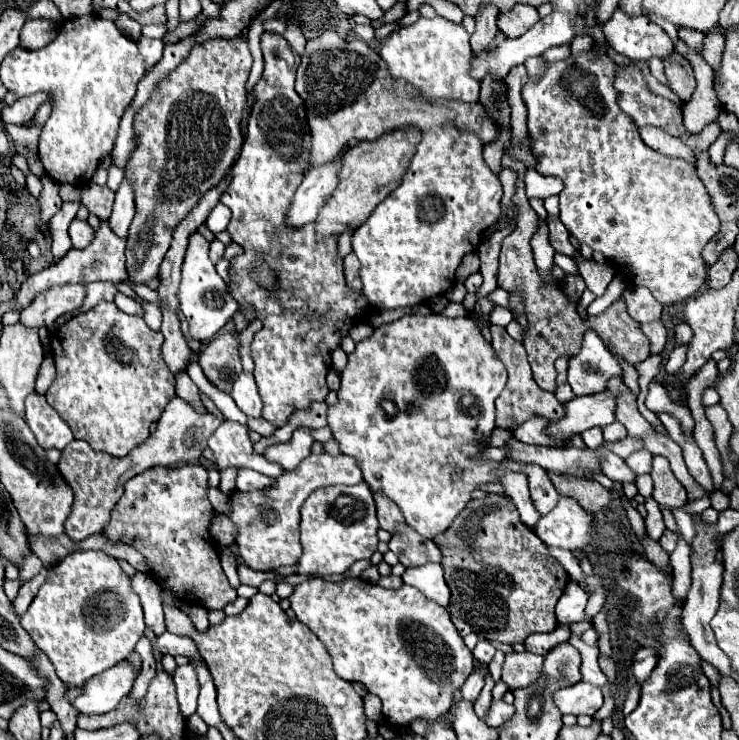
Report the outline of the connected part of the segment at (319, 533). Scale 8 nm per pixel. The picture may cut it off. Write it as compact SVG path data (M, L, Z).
M364 481L352 487L332 485L312 491L300 507L300 515L300 541L304 553L298 563L298 573L344 573L354 561L370 559L376 551L376 533L380 525L376 519L374 495Z

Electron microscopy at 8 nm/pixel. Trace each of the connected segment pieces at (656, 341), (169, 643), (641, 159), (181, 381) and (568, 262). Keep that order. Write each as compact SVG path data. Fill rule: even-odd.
M646 323L642 325L644 335L650 339L650 353L658 354L664 348L664 341L667 339L668 330L664 327L664 323Z
M166 631L164 635L158 637L158 651L162 655L166 655L166 653L184 655L184 657L190 659L190 663L202 663L204 665L204 659L198 653L196 643L190 637L184 637L184 635L174 635L174 633Z
M588 51L580 57L570 57L566 61L558 61L558 63L550 63L546 67L544 77L538 83L528 81L522 89L522 97L524 103L528 107L528 133L534 141L534 153L538 157L538 165L536 171L542 175L554 175L560 177L564 181L564 191L560 193L560 219L562 223L568 227L568 231L578 239L578 243L586 243L590 249L602 251L604 257L614 263L618 267L618 271L624 271L624 277L632 283L632 285L642 285L646 289L650 289L650 293L662 303L662 305L674 305L674 303L682 303L686 299L690 299L692 295L696 295L696 291L702 287L702 283L706 281L706 263L702 259L702 249L704 245L718 233L720 229L720 219L714 211L712 199L704 187L704 183L700 181L696 167L686 163L684 159L676 159L676 157L666 157L650 147L644 145L644 141L638 135L638 129L632 125L632 121L628 121L628 117L624 117L624 111L618 107L616 103L616 91L612 87L616 75L616 63L608 57L596 57L594 51Z
M176 371L176 395L180 399L184 399L188 405L192 405L198 413L204 413L206 407L202 405L202 399L198 395L198 387L194 385L194 381L188 377L186 371Z
M556 253L556 255L554 255L554 263L556 263L566 275L576 275L576 265L572 263L572 259L570 259L568 255Z

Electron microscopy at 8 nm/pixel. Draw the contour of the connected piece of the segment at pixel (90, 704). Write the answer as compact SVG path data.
M122 661L120 665L114 665L112 669L106 669L104 673L92 677L88 685L82 685L82 695L72 705L86 715L108 713L116 709L126 693L130 693L136 677L136 669L128 661Z

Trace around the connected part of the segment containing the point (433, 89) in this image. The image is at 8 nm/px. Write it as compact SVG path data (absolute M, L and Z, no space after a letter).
M444 17L424 19L408 27L398 27L388 35L380 47L380 57L388 63L392 77L402 77L422 91L426 99L456 99L464 103L476 103L480 85L470 73L470 35L462 25L446 21Z

